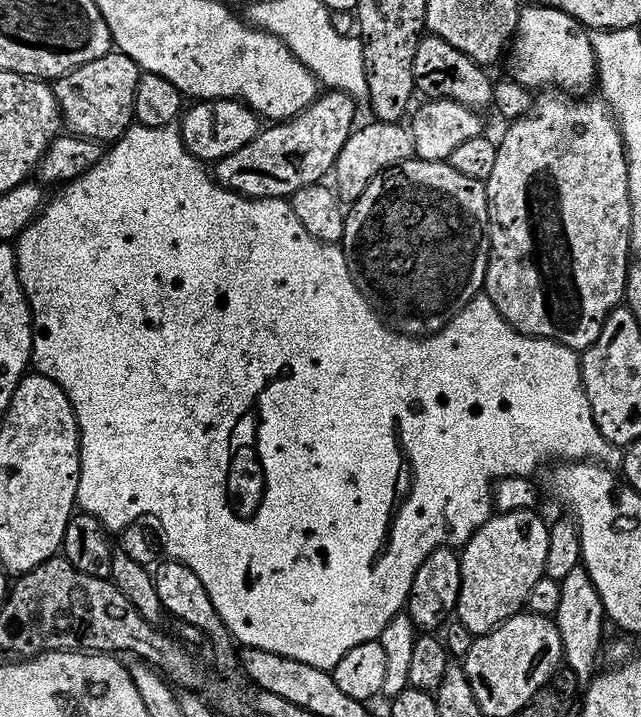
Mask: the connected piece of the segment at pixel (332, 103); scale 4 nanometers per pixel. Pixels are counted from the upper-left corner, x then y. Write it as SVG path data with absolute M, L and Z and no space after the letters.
M329 91L327 93L329 96L321 95L317 99L316 103L312 104L304 112L301 112L299 116L287 121L277 123L275 126L268 126L263 129L258 135L258 137L250 144L246 145L244 148L240 148L237 152L230 156L228 159L224 160L223 163L219 165L220 172L224 177L222 177L223 183L227 185L229 189L233 192L241 193L249 198L290 198L298 190L303 188L309 188L311 184L319 184L325 178L324 175L331 173L336 166L336 159L340 157L340 152L344 149L344 143L348 141L349 136L353 133L354 129L357 127L358 121L356 122L356 108L358 108L357 101L345 92L340 91Z

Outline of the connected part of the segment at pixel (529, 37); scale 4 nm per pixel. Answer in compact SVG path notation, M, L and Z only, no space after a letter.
M537 6L521 11L507 57L508 68L512 71L509 72L511 79L529 90L552 90L557 84L565 88L560 89L565 93L586 91L592 83L597 83L598 61L596 51L592 48L592 36L584 32L587 31L578 27L574 17L556 8Z

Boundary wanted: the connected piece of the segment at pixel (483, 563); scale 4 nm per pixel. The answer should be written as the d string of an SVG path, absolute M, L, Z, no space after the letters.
M525 510L523 512L505 512L503 514L496 514L493 520L485 519L480 527L472 534L471 540L463 545L462 555L459 557L460 561L460 599L456 602L456 612L458 613L459 623L465 624L467 628L472 631L473 637L486 636L494 628L500 627L505 620L510 616L517 615L518 610L524 604L524 599L531 597L535 590L535 584L546 576L544 567L550 563L550 546L552 545L553 533L548 532L548 528L544 525L544 520L540 516L535 516L537 513L532 510Z

